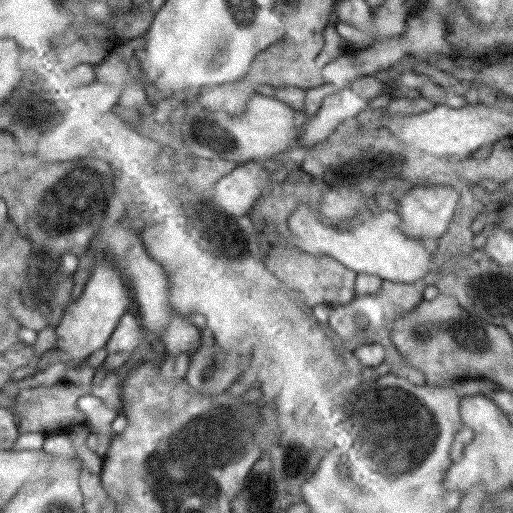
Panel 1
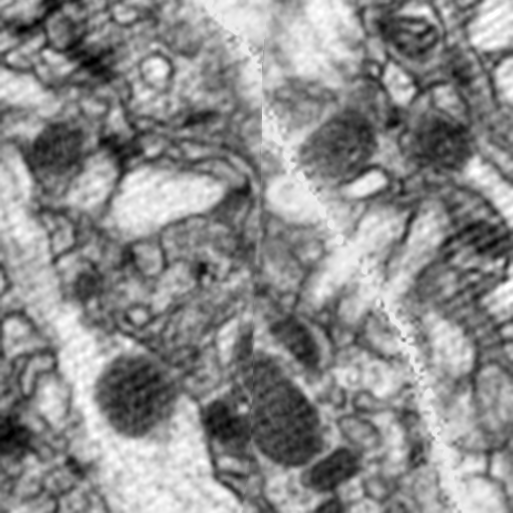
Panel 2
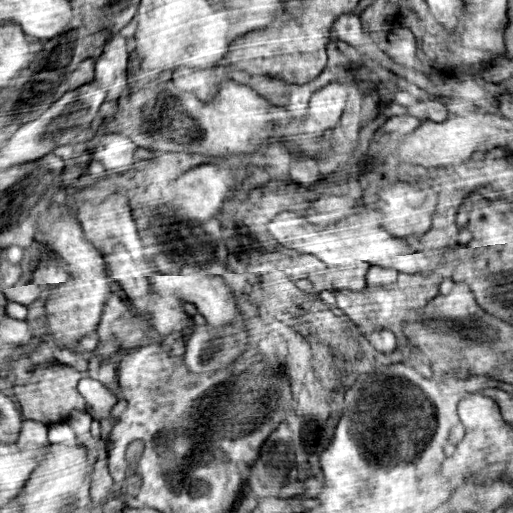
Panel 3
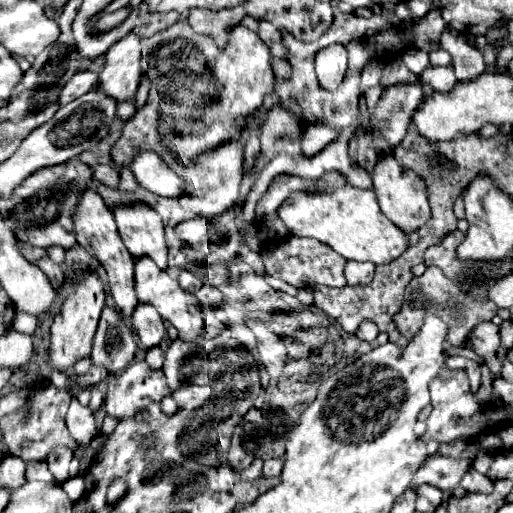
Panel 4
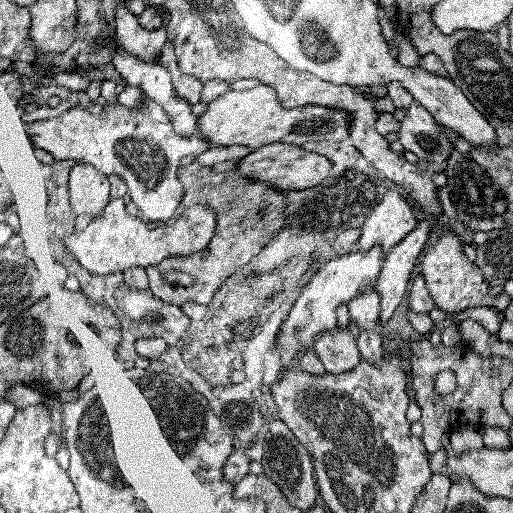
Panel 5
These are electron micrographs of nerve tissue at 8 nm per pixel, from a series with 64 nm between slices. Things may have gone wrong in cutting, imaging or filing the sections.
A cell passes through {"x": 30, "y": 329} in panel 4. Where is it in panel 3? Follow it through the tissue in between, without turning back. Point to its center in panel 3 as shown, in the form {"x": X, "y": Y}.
{"x": 13, "y": 310}

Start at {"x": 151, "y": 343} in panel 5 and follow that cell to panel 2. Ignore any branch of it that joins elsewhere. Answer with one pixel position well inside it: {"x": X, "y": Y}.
{"x": 137, "y": 315}

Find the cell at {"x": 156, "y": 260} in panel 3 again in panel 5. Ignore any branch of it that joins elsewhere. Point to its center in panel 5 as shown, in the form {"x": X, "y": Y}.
{"x": 343, "y": 244}

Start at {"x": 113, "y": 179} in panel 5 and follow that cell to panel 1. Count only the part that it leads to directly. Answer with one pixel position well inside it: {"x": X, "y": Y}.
{"x": 385, "y": 197}

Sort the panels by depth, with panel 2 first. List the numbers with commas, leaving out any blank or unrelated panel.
2, 4, 3, 1, 5

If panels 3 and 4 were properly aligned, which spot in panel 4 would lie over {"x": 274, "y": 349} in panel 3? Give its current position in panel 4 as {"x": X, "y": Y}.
{"x": 239, "y": 341}

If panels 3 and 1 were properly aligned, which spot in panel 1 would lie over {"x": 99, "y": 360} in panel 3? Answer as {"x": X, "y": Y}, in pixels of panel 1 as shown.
{"x": 102, "y": 377}

